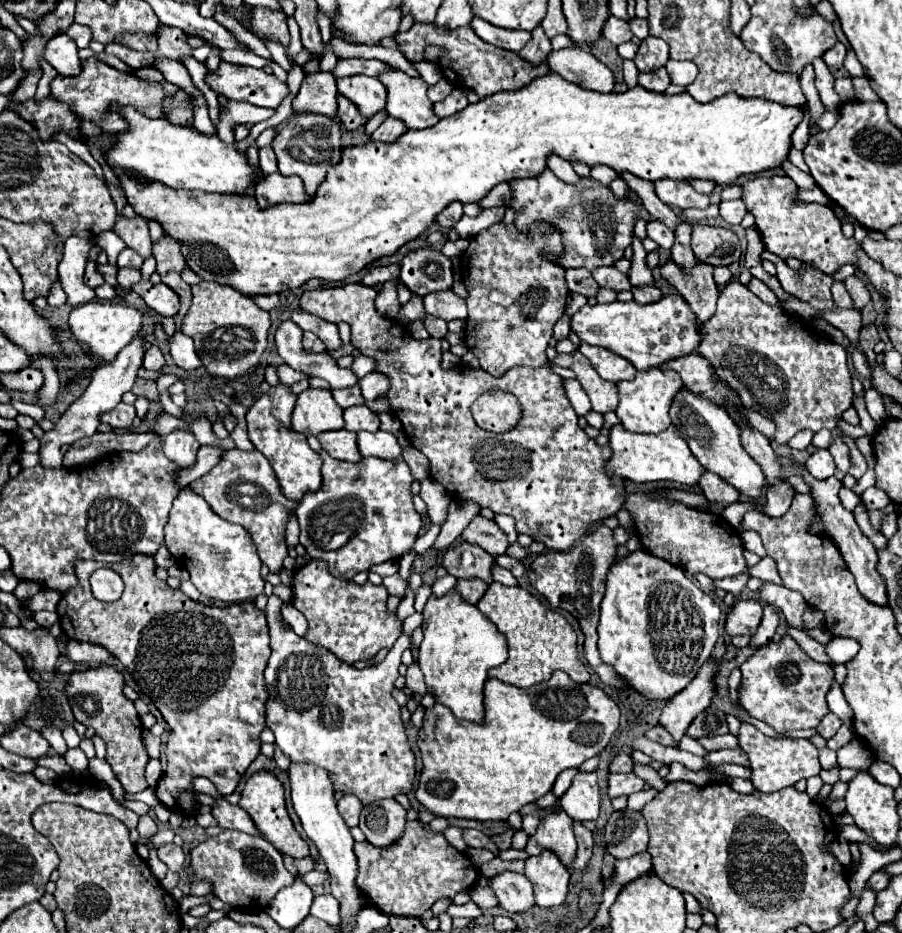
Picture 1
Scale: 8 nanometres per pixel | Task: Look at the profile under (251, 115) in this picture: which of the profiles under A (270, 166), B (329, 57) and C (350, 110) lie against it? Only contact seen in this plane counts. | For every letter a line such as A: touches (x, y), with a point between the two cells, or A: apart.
A: apart
B: apart
C: apart

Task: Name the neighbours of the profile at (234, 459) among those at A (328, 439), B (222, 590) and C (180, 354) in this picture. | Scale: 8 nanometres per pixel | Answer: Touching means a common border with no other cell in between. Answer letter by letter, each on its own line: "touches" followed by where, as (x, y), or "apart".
A: apart
B: touches (229, 521)
C: apart

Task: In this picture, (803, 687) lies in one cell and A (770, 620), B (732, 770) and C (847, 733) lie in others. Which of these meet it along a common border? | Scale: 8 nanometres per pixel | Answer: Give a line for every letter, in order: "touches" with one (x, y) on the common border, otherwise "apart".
A: touches (764, 645)
B: apart
C: apart

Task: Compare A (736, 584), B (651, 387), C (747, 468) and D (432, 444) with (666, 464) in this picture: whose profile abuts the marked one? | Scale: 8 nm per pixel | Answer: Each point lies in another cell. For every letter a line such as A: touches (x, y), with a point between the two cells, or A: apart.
A: apart
B: touches (642, 432)
C: touches (689, 447)
D: touches (607, 462)

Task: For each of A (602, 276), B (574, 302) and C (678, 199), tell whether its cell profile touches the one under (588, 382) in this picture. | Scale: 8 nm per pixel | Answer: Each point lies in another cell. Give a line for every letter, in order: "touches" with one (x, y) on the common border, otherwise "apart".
A: apart
B: apart
C: apart

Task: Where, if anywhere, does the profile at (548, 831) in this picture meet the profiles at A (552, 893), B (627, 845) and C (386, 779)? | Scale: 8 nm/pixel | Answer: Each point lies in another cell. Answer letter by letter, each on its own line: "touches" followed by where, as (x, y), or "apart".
A: touches (555, 855)
B: apart
C: apart

